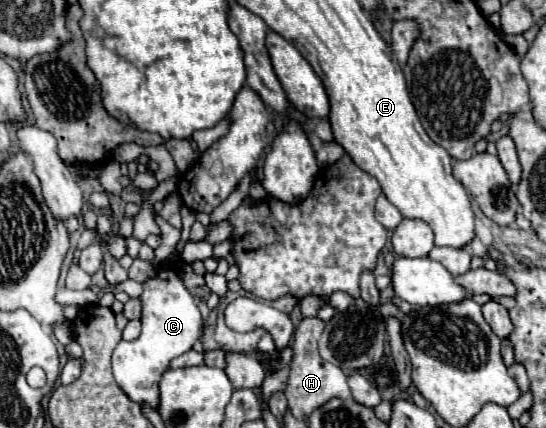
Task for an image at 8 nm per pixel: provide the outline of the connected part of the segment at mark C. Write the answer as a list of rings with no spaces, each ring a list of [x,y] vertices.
[[[160,266],[156,276],[144,282],[142,300],[142,334],[132,342],[120,342],[112,356],[112,372],[118,386],[126,396],[140,404],[158,410],[160,390],[158,382],[162,372],[168,370],[170,362],[184,352],[188,352],[202,332],[202,316],[186,286],[180,280],[180,274],[174,266]]]

